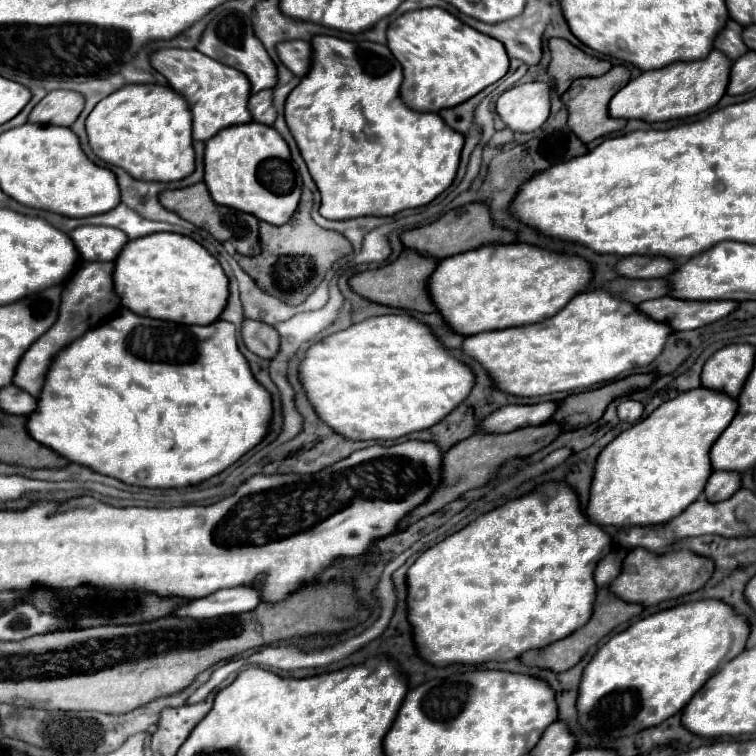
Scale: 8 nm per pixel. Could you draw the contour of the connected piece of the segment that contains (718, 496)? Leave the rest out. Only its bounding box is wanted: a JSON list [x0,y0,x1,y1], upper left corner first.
[703,472,741,502]

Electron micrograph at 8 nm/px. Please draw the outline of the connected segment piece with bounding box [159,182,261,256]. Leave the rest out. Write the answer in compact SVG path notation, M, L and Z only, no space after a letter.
M203 182L187 186L187 188L179 188L179 190L165 190L165 192L159 194L159 200L167 210L179 214L187 222L193 222L197 228L207 230L219 242L225 242L225 240L231 242L239 254L243 254L243 256L257 256L259 254L259 250L261 250L259 248L259 238L257 238L259 220L253 218L251 214L215 204Z

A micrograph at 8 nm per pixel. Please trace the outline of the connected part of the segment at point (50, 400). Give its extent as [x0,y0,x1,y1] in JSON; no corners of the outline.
[27,308,271,488]

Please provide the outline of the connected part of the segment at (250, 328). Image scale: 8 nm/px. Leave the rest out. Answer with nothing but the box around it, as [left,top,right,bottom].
[241,318,279,360]

